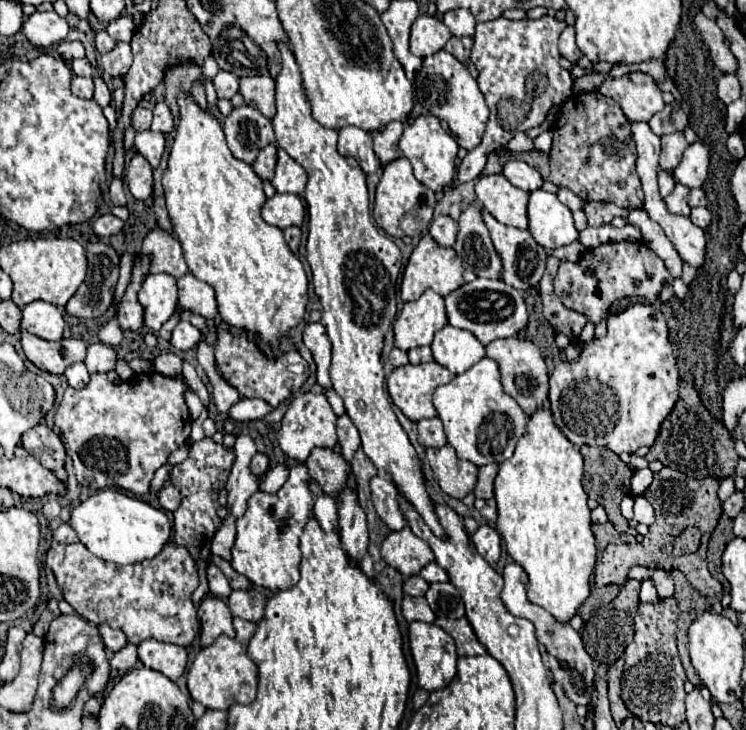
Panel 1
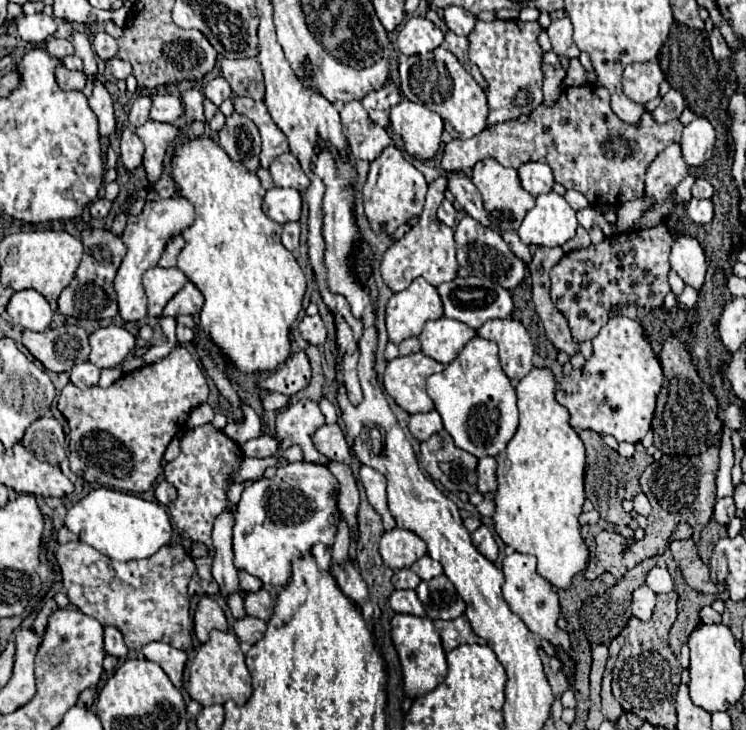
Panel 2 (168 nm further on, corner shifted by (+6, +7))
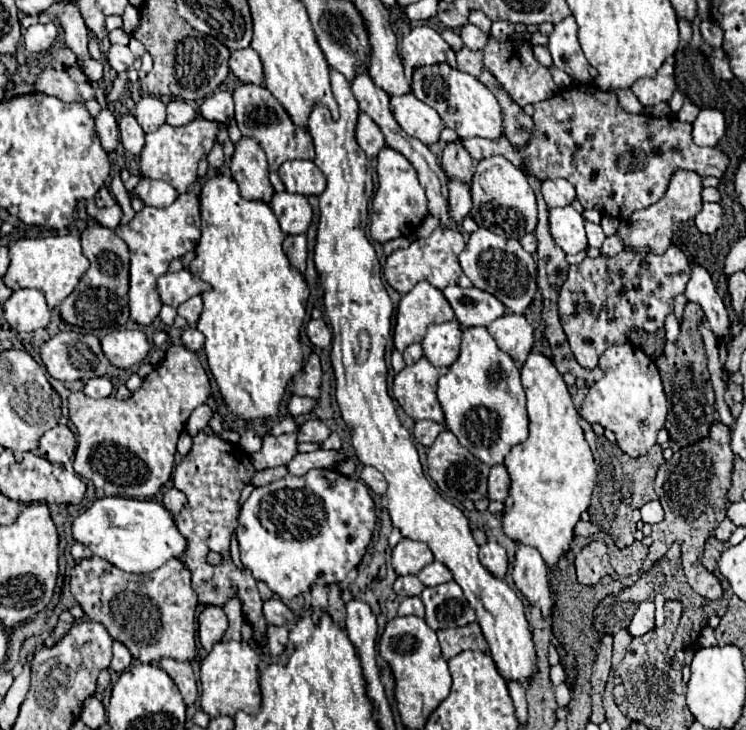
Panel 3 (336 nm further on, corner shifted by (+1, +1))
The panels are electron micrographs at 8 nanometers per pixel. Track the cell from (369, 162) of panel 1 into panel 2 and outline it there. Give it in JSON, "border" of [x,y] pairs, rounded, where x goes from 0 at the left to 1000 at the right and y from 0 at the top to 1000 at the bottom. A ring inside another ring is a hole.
{"border":[[[483,138],[464,141],[456,152],[456,163],[475,218],[501,221],[515,201],[525,199],[517,177],[509,177],[509,171],[504,171],[493,155],[488,155]]]}

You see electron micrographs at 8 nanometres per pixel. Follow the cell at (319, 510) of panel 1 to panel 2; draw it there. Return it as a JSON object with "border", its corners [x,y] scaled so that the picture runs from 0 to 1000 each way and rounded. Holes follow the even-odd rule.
{"border":[[[421,747],[418,749],[418,763],[421,763],[421,768],[424,768],[424,774],[426,774],[426,779],[429,782],[437,782],[440,777],[442,777],[442,755],[437,752],[437,749],[432,749],[432,747]]]}

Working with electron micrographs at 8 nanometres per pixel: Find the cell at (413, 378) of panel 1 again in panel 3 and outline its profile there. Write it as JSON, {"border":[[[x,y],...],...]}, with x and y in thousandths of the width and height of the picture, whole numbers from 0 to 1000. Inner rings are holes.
{"border":[[[564,489],[559,497],[543,503],[538,511],[529,514],[527,522],[527,541],[540,558],[540,563],[554,571],[556,577],[578,574],[591,579],[594,563],[586,549],[583,533],[586,519],[602,508],[599,503],[583,503],[575,497],[572,489]]]}

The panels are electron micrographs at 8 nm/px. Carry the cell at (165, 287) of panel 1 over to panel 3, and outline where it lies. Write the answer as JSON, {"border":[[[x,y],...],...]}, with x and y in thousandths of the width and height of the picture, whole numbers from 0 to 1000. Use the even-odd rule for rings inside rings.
{"border":[[[243,368],[237,374],[221,374],[210,382],[210,401],[216,415],[229,421],[240,421],[245,412],[272,401],[275,396],[280,396],[280,390],[251,368]]]}

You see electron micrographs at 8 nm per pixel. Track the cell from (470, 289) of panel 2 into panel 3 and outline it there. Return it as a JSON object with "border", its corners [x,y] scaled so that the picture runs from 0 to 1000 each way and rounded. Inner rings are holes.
{"border":[[[607,390],[594,401],[621,448],[653,448],[658,440],[677,432],[677,418],[664,404],[647,396],[621,396],[615,390]]]}

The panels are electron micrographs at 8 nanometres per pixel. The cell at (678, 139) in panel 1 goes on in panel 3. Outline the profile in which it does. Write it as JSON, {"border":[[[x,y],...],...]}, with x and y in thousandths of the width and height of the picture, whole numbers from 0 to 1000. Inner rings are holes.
{"border":[[[908,232],[899,240],[899,248],[894,253],[891,267],[875,278],[873,284],[867,284],[865,289],[857,292],[846,292],[843,300],[832,303],[830,308],[830,322],[838,330],[840,341],[851,341],[851,344],[875,344],[875,347],[886,347],[891,344],[891,338],[899,336],[902,327],[902,316],[908,314],[910,305],[929,300],[937,289],[940,289],[940,242],[932,234],[916,234]]]}

